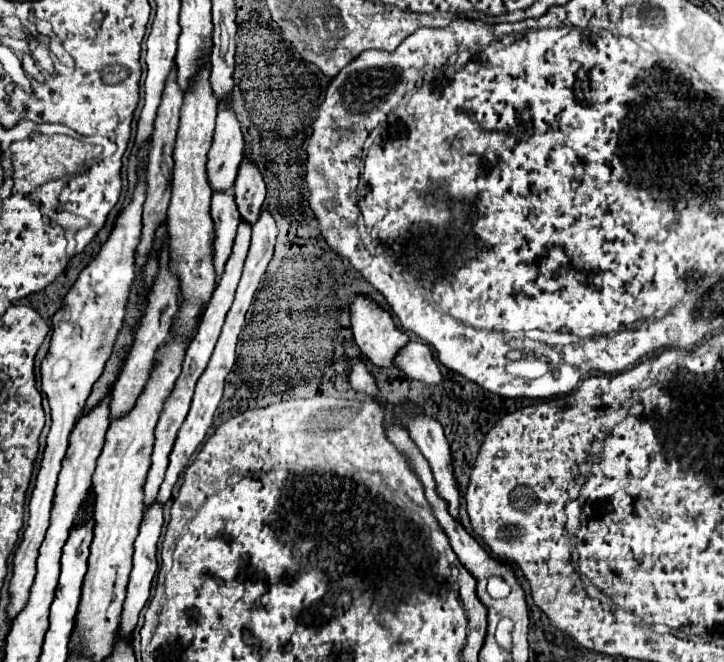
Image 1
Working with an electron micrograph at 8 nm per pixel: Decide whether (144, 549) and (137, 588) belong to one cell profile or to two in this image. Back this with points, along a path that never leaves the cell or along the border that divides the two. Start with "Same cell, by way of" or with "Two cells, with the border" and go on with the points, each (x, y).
Same cell, by way of (141, 575)

